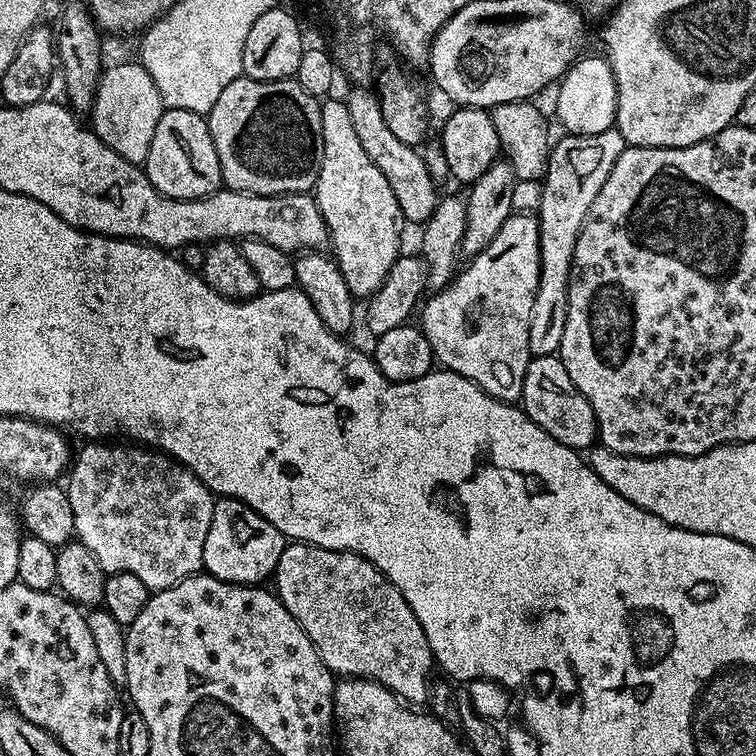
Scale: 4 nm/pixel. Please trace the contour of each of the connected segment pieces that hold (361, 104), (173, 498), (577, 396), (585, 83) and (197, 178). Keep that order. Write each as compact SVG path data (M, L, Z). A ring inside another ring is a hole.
M364 86L353 88L356 89L346 96L346 103L350 119L354 122L354 130L358 133L358 142L362 142L362 150L366 150L374 166L386 174L386 182L390 182L390 190L394 190L394 198L398 198L401 217L405 221L413 220L416 226L423 225L436 208L438 185L431 180L421 153L394 138L390 126L386 126L386 118L382 118L379 99L372 92L368 93Z
M112 442L85 443L83 445L85 448L77 456L75 453L74 459L71 461L70 471L67 473L69 476L66 491L70 498L70 510L74 510L75 539L84 544L86 550L90 550L90 554L94 554L94 558L98 558L98 566L102 566L104 573L134 574L142 582L146 582L146 586L152 592L161 592L163 588L174 586L188 576L197 575L204 567L204 547L206 546L206 534L210 530L214 493L190 469L159 450L153 450L147 446L129 446L124 442L112 443L116 445L108 443Z
M557 355L535 356L529 359L519 403L522 405L524 413L535 424L542 426L542 430L546 430L546 434L558 438L558 442L577 450L591 449L597 443L598 433L594 410L590 406L590 402L586 402L586 398L582 398L578 386L574 386L565 364Z
M581 55L568 65L568 71L560 77L556 92L556 116L569 136L602 134L616 122L616 83L607 59L603 55Z
M164 109L158 130L154 130L154 142L150 142L150 154L146 154L142 167L158 191L179 200L209 196L222 184L218 154L210 138L207 119L190 110Z

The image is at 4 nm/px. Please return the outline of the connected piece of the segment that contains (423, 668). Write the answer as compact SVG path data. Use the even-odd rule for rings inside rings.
M288 542L285 543L284 549L282 550L282 558L278 558L278 566L274 573L275 580L276 585L274 585L274 591L276 595L279 596L280 601L286 606L286 610L290 610L290 614L302 626L302 630L308 635L310 642L314 642L314 650L318 650L322 662L332 673L340 678L359 678L361 680L378 682L382 686L389 688L394 695L399 696L409 706L427 705L430 681L433 679L433 677L431 678L432 668L434 669L430 642L426 642L426 634L422 630L422 626L418 622L414 610L410 610L406 598L402 598L399 590L369 560L361 556L356 556L352 552L335 552L334 550L319 548L313 544Z

